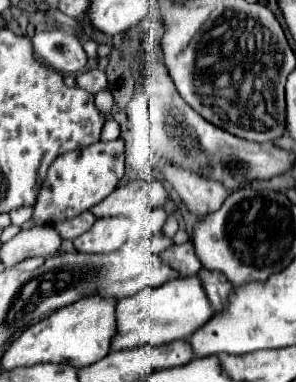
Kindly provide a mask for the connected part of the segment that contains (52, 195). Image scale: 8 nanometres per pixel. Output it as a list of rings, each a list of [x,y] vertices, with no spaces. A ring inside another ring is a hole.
[[[121,139],[111,143],[99,141],[95,145],[57,157],[41,185],[41,191],[33,205],[31,221],[43,227],[43,225],[55,225],[81,215],[83,211],[103,201],[117,187],[117,183],[123,177],[123,169],[125,169],[125,155],[123,155]]]

